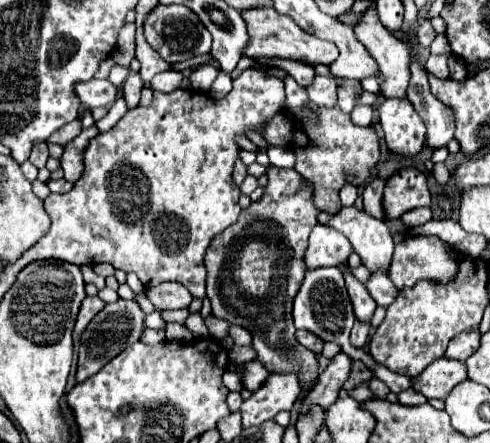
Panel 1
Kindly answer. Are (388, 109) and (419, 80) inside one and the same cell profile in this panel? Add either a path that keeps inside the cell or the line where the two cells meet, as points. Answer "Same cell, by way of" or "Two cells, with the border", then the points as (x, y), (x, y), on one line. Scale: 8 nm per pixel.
Two cells, with the border (407, 99), (416, 109), (417, 115), (421, 116), (427, 128), (425, 147)

